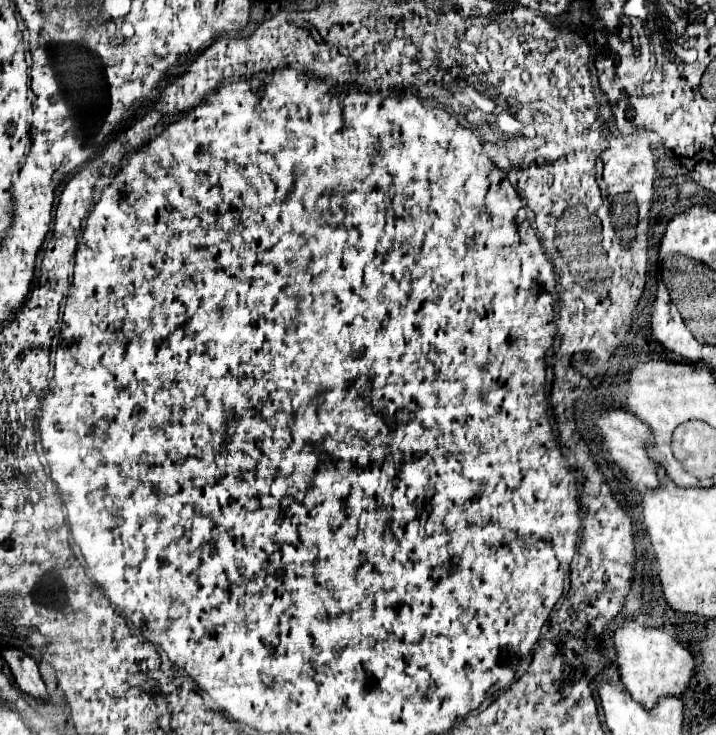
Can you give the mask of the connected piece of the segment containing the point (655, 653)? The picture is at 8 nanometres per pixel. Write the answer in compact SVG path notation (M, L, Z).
M624 620L624 624L614 632L614 644L620 660L622 682L644 710L652 710L660 698L682 696L696 674L694 656L662 628L642 628L636 620Z

